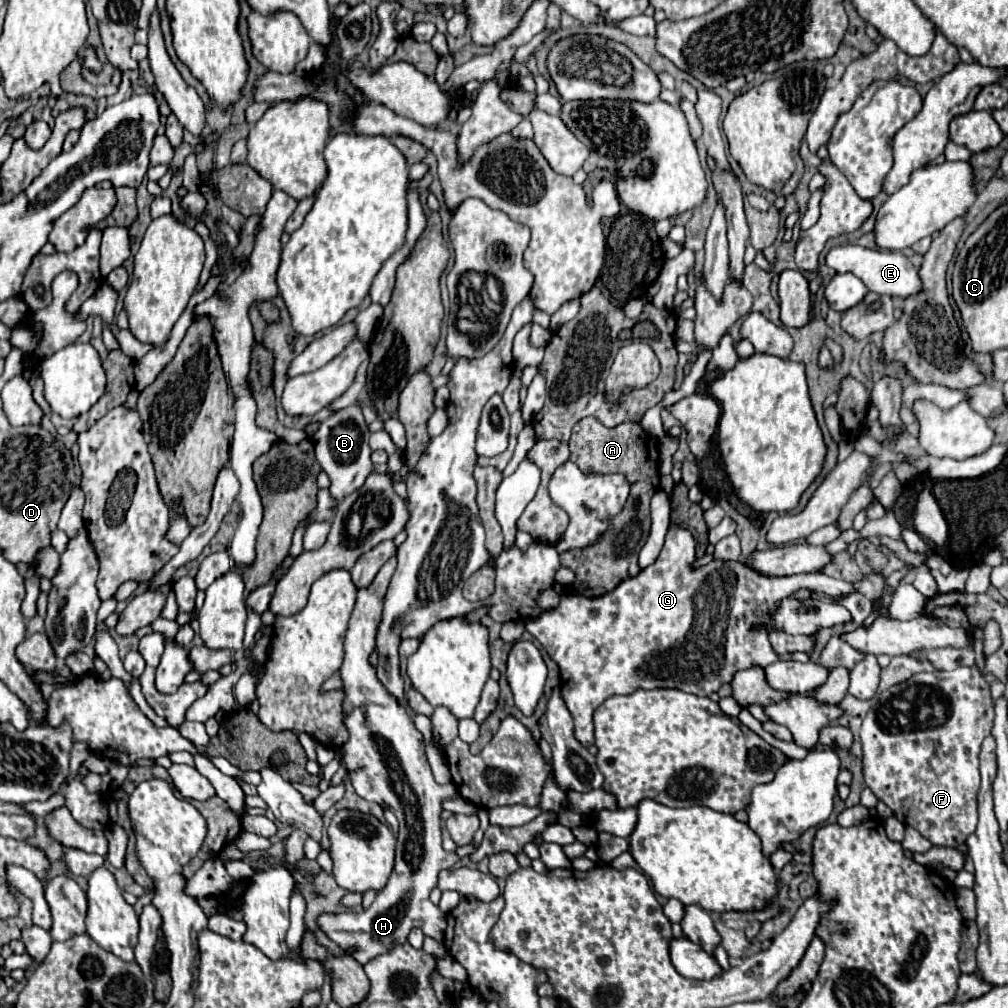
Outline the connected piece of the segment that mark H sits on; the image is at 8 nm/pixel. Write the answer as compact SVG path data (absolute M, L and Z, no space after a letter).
M389 558L377 572L371 586L357 592L357 604L349 620L345 634L345 660L341 666L341 678L345 688L343 712L345 726L349 730L349 740L345 742L345 764L355 792L379 806L387 806L399 820L397 834L397 854L395 868L387 886L377 894L371 908L361 912L341 912L341 914L321 914L319 926L327 936L349 952L359 964L391 952L395 946L407 942L413 928L421 928L423 934L443 940L443 930L447 926L445 914L429 900L431 890L437 886L437 874L443 868L453 868L459 862L455 852L445 852L441 846L441 800L459 796L453 784L437 784L429 762L425 758L423 736L415 728L411 714L401 708L395 698L383 690L375 676L375 668L367 662L369 654L375 650L375 630L383 612L383 598L389 580L395 572L397 558Z

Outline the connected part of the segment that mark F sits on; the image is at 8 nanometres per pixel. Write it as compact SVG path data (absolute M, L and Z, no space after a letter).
M955 668L949 672L923 672L907 682L901 682L879 696L879 702L869 710L861 724L863 742L863 776L873 794L885 802L897 820L919 830L923 838L939 846L965 844L967 836L977 826L977 792L979 776L979 748L993 728L993 700L989 684L979 668Z

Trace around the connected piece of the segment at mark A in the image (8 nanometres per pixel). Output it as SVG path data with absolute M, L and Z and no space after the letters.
M589 416L575 424L569 438L569 450L571 450L569 460L575 462L581 470L601 474L621 472L631 484L627 504L623 512L619 512L611 520L607 534L603 534L603 538L595 546L589 546L585 550L569 550L567 554L561 554L561 564L577 574L575 584L569 586L567 592L583 596L601 596L611 592L625 578L639 574L641 570L637 564L637 556L649 538L651 528L649 500L659 488L659 444L657 438L649 436L635 422L623 422L615 428L607 428L597 418Z

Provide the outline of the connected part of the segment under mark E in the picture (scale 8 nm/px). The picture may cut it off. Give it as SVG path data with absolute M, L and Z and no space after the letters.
M845 244L845 246L831 248L825 256L825 262L827 262L829 268L833 268L839 274L843 274L843 272L855 274L871 292L877 292L877 294L907 298L909 294L919 292L919 286L921 286L917 270L909 262L909 258L903 256L901 252L869 250L869 248L863 248L863 246L857 246L857 244Z

